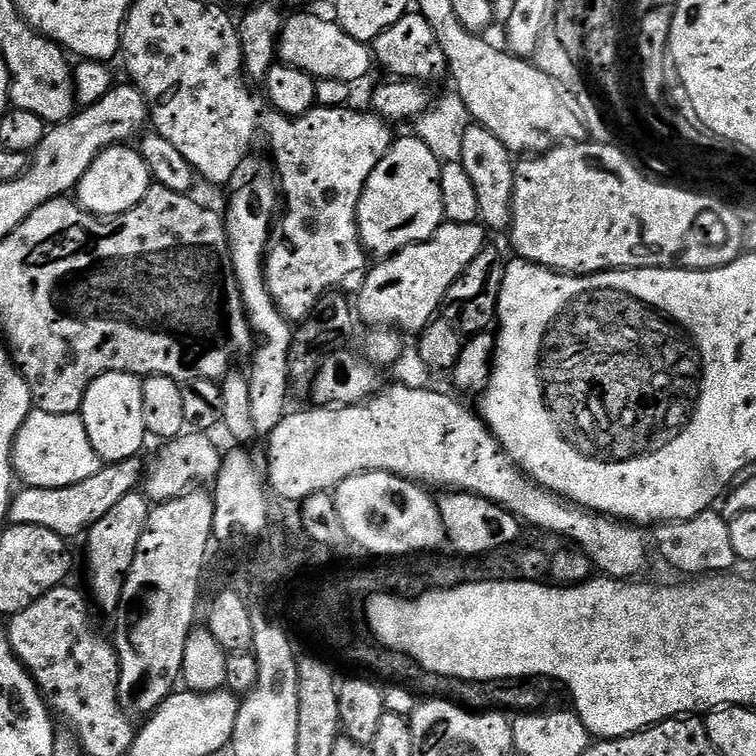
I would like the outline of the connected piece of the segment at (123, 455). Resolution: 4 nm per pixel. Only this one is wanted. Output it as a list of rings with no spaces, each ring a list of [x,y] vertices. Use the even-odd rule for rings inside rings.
[[[125,372],[102,374],[90,382],[86,398],[78,415],[84,420],[90,444],[94,446],[104,464],[129,460],[143,453],[148,436],[146,418],[142,418],[142,380]]]

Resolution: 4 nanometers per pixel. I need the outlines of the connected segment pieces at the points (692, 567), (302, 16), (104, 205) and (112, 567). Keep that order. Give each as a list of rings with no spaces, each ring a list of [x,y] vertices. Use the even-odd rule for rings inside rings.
[[[709,510],[689,520],[672,520],[668,524],[655,525],[654,548],[670,566],[677,568],[688,578],[704,578],[709,574],[728,574],[737,567],[734,545],[730,538],[730,526],[719,511]]]
[[[300,12],[285,19],[280,31],[278,60],[281,64],[289,64],[315,76],[317,80],[334,78],[350,85],[355,85],[356,80],[366,79],[368,71],[374,68],[372,50],[365,41],[350,38],[350,34],[346,34],[335,19],[323,20],[312,12]]]
[[[116,144],[94,158],[90,170],[82,174],[80,183],[76,185],[74,196],[81,208],[93,212],[95,216],[120,216],[138,206],[153,183],[152,171],[146,166],[143,152],[128,144]]]
[[[139,491],[126,494],[106,518],[102,518],[93,528],[88,529],[88,576],[92,579],[91,599],[101,604],[106,611],[112,612],[125,599],[124,582],[130,566],[134,562],[134,554],[138,550],[138,542],[144,533],[148,521],[150,501]]]

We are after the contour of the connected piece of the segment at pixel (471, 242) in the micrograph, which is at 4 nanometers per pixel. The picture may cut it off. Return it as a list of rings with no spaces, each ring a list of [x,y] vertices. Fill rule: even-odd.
[[[447,222],[440,225],[435,236],[431,240],[424,240],[421,244],[411,244],[406,246],[401,252],[396,252],[393,256],[381,259],[373,263],[368,270],[366,282],[358,293],[358,316],[373,329],[390,328],[399,330],[401,333],[419,334],[424,331],[427,324],[437,319],[442,305],[447,301],[448,292],[454,286],[454,282],[463,276],[466,266],[478,258],[478,254],[486,247],[486,229],[483,224],[449,224]]]

